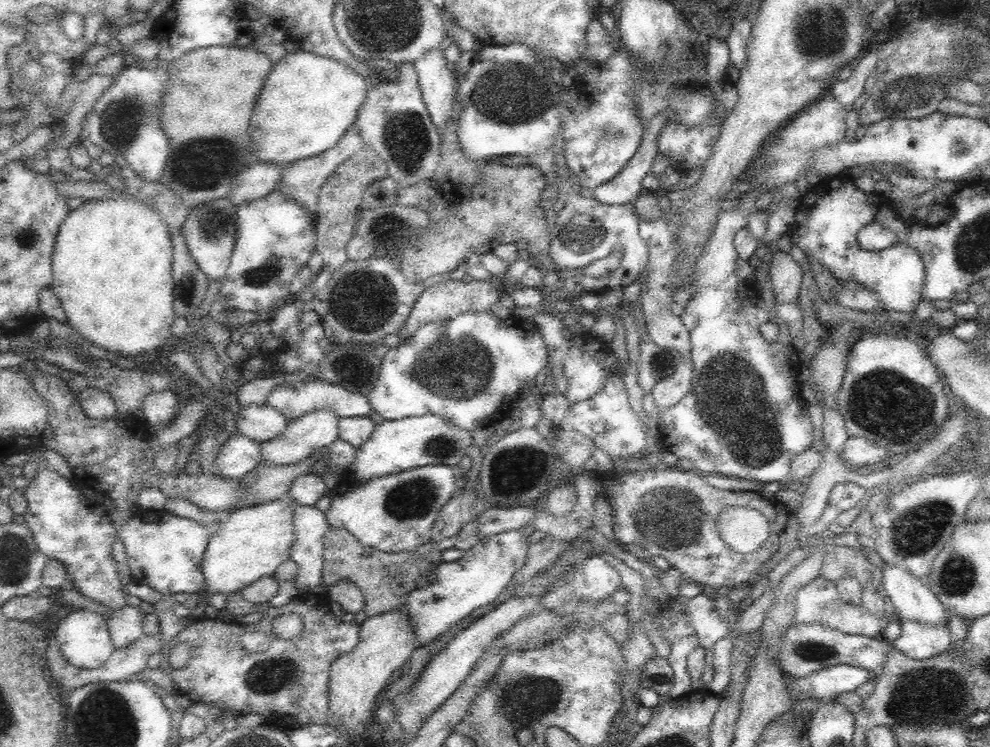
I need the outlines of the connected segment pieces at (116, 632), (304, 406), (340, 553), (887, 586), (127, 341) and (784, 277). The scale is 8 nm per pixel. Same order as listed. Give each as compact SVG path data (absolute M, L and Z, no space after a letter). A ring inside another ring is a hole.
M126 605L122 608L108 608L108 630L115 649L121 649L138 640L142 631L145 613L140 607Z
M317 375L310 377L300 376L296 384L282 384L274 388L265 400L265 404L276 409L289 421L306 413L320 409L328 409L328 411L334 411L339 417L368 416L376 424L382 424L384 422L382 416L376 416L376 412L372 410L372 405L370 405L370 401L368 401L366 395L360 392L350 392L350 390L346 390L342 386L320 380Z
M331 527L324 534L323 584L325 588L333 586L340 580L352 582L364 596L362 610L368 616L382 614L388 611L405 609L405 602L410 592L416 590L416 580L420 576L427 577L431 563L423 556L412 552L384 552L374 547L364 546L353 534L344 528Z
M886 565L882 571L884 594L895 606L897 620L947 627L950 610L940 603L926 584L898 565Z
M122 193L100 200L85 201L80 207L68 213L64 222L60 225L60 230L55 241L56 244L52 259L53 279L49 286L58 297L58 300L60 300L60 303L62 303L68 324L74 328L75 332L87 338L89 342L93 342L95 346L104 348L112 352L112 354L114 352L122 352L122 356L144 354L144 352L156 350L159 346L169 348L176 344L178 338L172 335L172 323L176 318L173 307L173 243L168 225L164 220L160 219L160 213L156 209L132 197L128 197L128 195L122 195Z
M777 251L769 263L769 284L774 291L776 302L793 302L803 277L802 268L794 262L789 252Z

